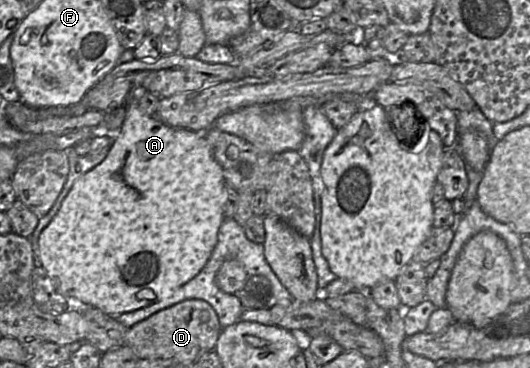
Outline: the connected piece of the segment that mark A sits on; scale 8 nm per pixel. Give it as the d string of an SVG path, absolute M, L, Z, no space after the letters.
M133 98L126 107L126 118L106 156L97 166L78 178L64 198L57 214L41 231L35 256L54 282L58 293L68 299L76 299L97 308L102 312L118 316L122 313L135 311L161 301L173 294L180 286L195 277L207 263L217 243L219 227L224 219L226 202L226 182L223 170L212 154L206 140L206 134L197 133L183 128L173 128L162 123L158 118L146 115L139 107L139 101Z

